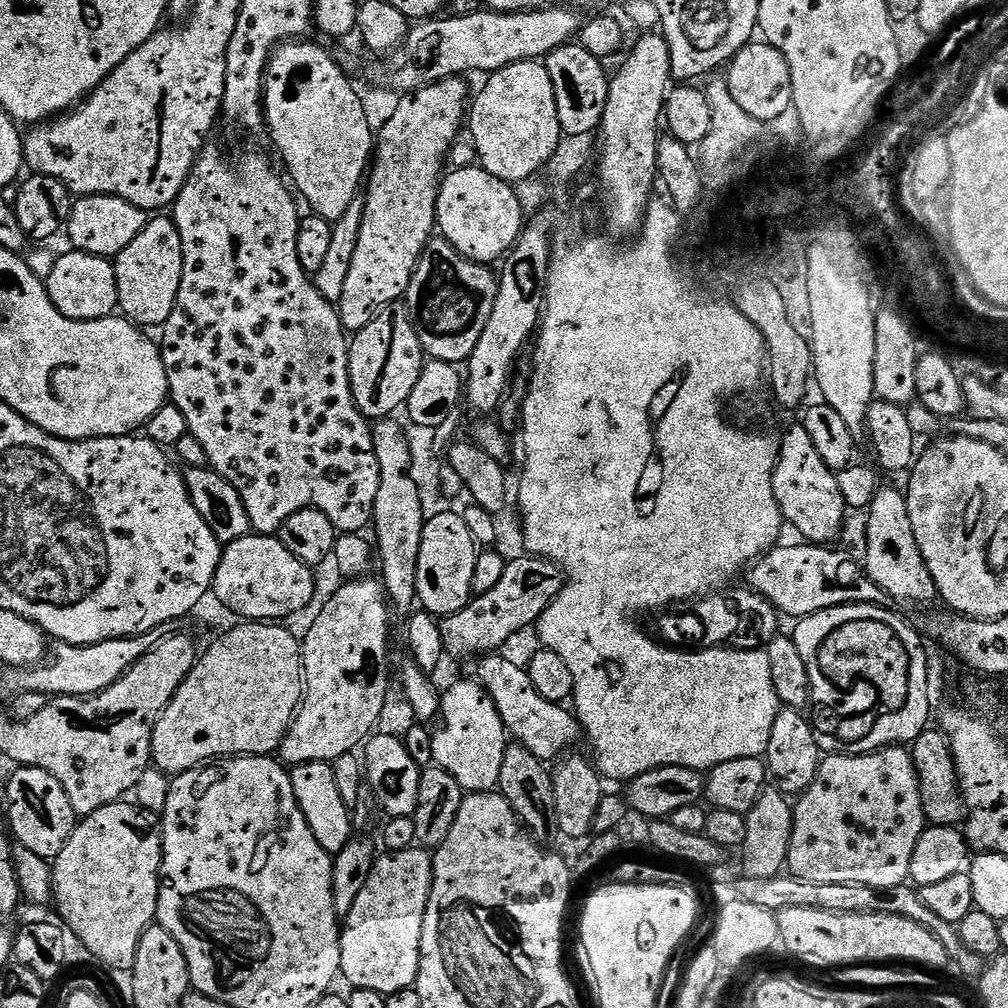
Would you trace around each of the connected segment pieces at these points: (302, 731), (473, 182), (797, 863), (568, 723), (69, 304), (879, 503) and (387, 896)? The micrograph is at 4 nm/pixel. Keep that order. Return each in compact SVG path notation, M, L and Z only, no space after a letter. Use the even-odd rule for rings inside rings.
M365 578L362 580L350 580L341 583L341 588L325 602L320 608L320 613L312 620L312 625L308 628L308 633L302 636L302 651L304 653L304 698L302 707L296 713L295 720L292 721L292 729L286 734L286 738L280 743L278 756L285 765L295 766L306 762L335 762L342 754L356 752L373 735L376 723L380 720L380 715L384 712L384 703L388 700L388 612L390 616L390 601L386 595L383 583L379 579Z
M477 165L449 171L441 181L437 229L464 257L491 265L515 247L526 226L525 205L515 187Z
M893 746L882 748L879 752L869 752L862 756L847 754L828 754L821 759L820 769L810 787L795 801L792 814L792 837L788 851L787 871L806 882L842 882L843 884L861 884L875 888L889 888L905 883L910 877L910 858L914 858L914 846L918 846L918 838L924 833L926 821L920 783L916 777L916 767L912 761L912 753L907 747Z
M488 654L477 664L480 665L474 673L475 679L487 690L490 698L494 698L494 706L498 706L498 714L515 743L523 745L534 754L534 758L545 762L555 761L575 749L572 747L582 740L579 719L569 709L568 713L564 704L542 698L542 694L534 690L534 682L530 682L530 674L523 663L515 664L507 660L504 654Z
M68 250L65 256L57 255L54 270L46 277L46 287L56 309L71 320L101 320L113 315L120 302L115 263L89 252Z
M877 487L876 497L866 509L868 515L868 549L862 563L871 580L893 601L905 600L908 604L924 604L936 600L936 583L918 550L918 538L914 538L914 526L910 526L908 498L896 488Z
M419 846L401 852L388 852L377 859L366 886L362 886L350 914L343 917L340 933L340 976L352 983L353 989L374 990L383 996L393 996L398 990L415 985L420 969L420 943L422 922L426 918L426 906L430 902L432 889L433 853Z

